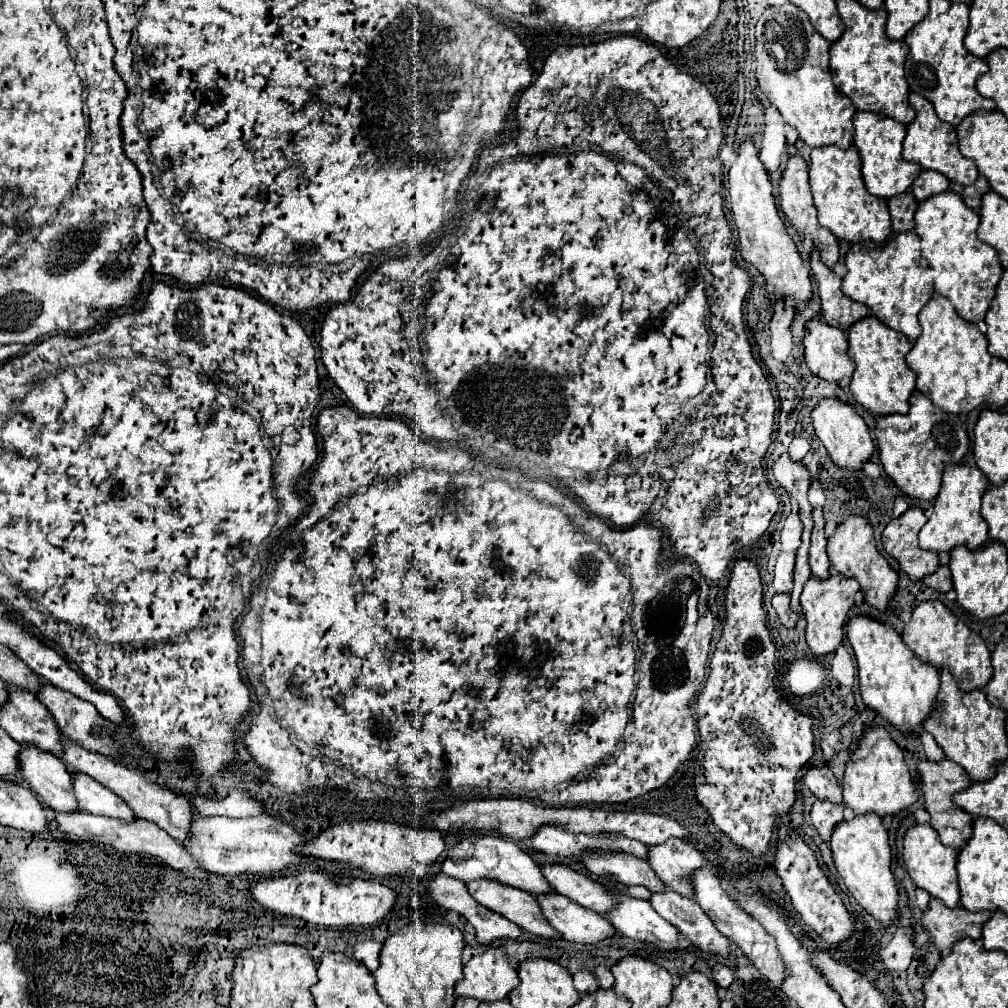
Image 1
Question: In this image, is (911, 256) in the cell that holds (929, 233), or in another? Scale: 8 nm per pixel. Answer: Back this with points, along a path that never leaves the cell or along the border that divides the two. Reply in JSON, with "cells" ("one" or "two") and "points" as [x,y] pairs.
{"cells":"two","points":[[913,230],[916,231],[916,234],[919,236],[923,259],[927,261],[928,266],[931,268],[931,271],[933,273],[933,285],[935,293]]}

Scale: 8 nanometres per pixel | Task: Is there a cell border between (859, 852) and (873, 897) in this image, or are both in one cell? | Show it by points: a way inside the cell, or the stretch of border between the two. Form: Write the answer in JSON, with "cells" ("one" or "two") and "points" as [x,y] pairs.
{"cells":"one","points":[[862,874]]}

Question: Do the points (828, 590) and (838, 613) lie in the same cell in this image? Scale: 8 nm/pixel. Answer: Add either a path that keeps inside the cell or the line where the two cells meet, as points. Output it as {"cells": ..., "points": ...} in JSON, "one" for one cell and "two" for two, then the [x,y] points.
{"cells":"one","points":[[832,602]]}

